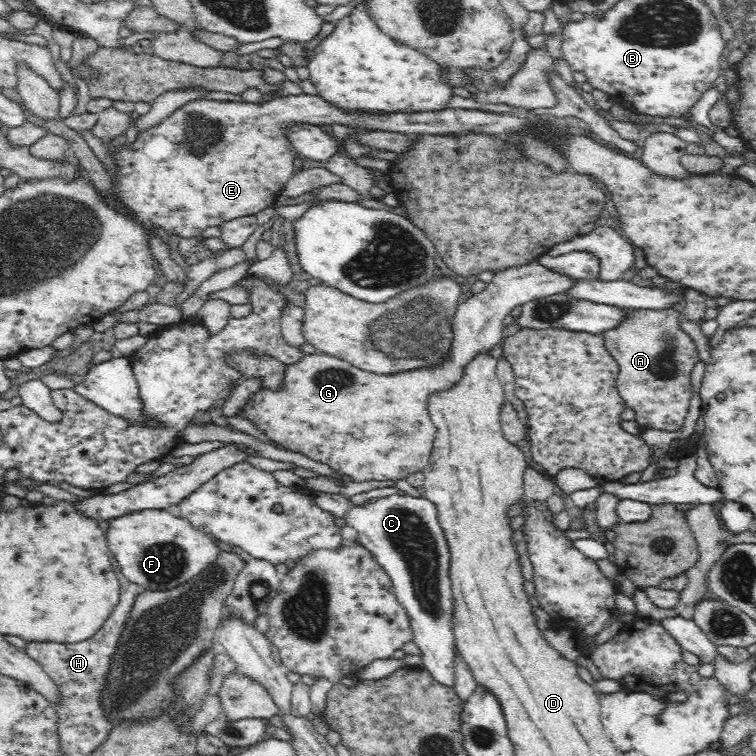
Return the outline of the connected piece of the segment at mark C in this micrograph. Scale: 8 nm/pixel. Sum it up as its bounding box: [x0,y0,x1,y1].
[316,490,454,687]

